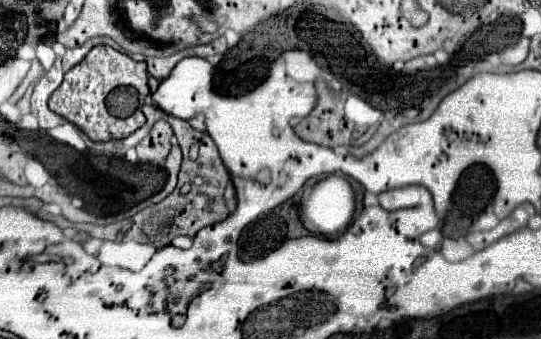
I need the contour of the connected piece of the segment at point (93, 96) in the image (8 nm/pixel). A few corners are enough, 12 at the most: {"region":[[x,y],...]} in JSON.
{"region":[[95,46],[65,74],[49,108],[93,142],[121,140],[143,112],[115,120],[103,104],[131,84],[147,96],[145,62]]}

